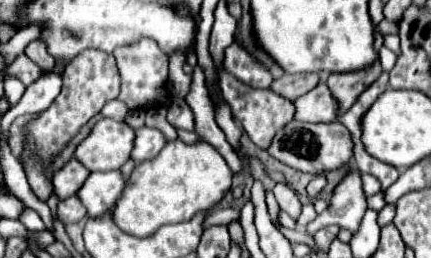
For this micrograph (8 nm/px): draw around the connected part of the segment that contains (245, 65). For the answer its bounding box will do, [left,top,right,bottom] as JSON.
[223,45,271,89]

